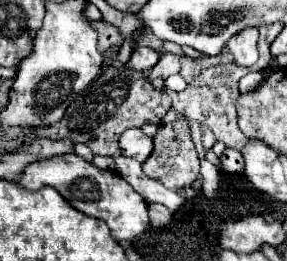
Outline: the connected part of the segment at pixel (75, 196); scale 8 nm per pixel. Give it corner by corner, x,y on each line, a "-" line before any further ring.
64,154
32,162
24,168
18,184
26,190
40,190
42,186
56,188
72,208
80,210
86,216
104,220
116,240
134,240
150,226
148,206
144,198
130,184
126,184
120,174
116,174
114,170
100,170
98,166
86,162
76,154

